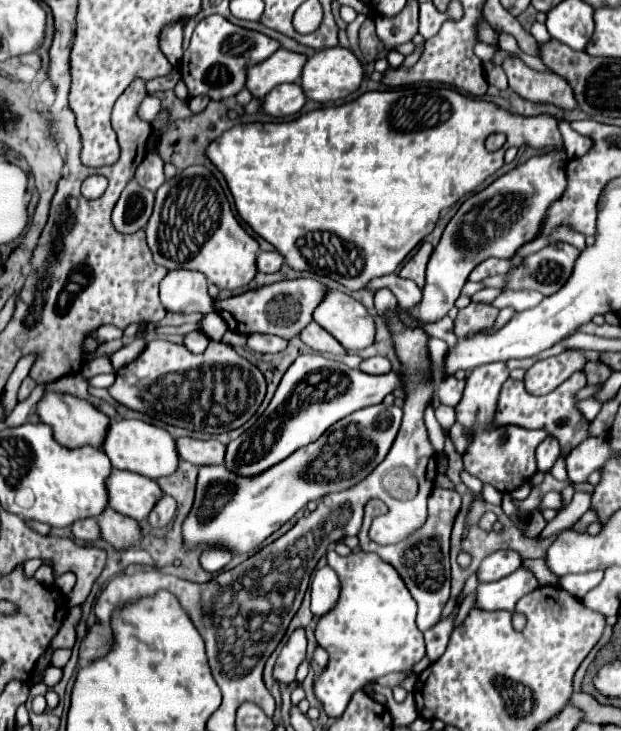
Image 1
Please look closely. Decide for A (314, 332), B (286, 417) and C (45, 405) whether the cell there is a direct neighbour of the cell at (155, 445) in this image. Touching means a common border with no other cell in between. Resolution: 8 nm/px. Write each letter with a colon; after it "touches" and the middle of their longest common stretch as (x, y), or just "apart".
A: apart
B: apart
C: touches (105, 433)

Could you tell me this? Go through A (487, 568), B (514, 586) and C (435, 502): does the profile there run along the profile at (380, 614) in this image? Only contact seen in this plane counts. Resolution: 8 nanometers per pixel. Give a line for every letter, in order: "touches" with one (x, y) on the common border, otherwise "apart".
A: apart
B: apart
C: touches (401, 580)

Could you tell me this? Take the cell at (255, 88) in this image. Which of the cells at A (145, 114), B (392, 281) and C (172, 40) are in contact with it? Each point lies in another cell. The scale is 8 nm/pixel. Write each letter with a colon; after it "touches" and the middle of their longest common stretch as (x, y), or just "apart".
A: apart
B: apart
C: apart

